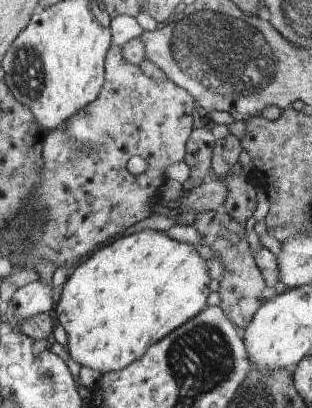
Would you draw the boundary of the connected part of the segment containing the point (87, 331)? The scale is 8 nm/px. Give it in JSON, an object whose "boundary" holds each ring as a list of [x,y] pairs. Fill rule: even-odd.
{"boundary":[[[143,230],[130,236],[120,237],[110,244],[104,245],[93,255],[90,255],[87,261],[84,261],[80,265],[75,265],[70,271],[68,280],[65,282],[61,299],[55,307],[56,317],[66,329],[68,335],[66,347],[70,357],[80,365],[98,371],[102,375],[107,372],[120,372],[122,369],[128,368],[133,362],[143,359],[143,356],[152,345],[164,340],[165,337],[171,335],[173,331],[179,329],[184,323],[197,317],[197,315],[203,312],[208,306],[207,299],[209,299],[209,293],[211,293],[209,281],[212,279],[209,277],[209,269],[207,269],[207,263],[205,263],[205,261],[206,260],[197,253],[197,249],[193,247],[193,244],[190,245],[189,243],[169,239],[167,233],[163,233],[160,230]]]}

